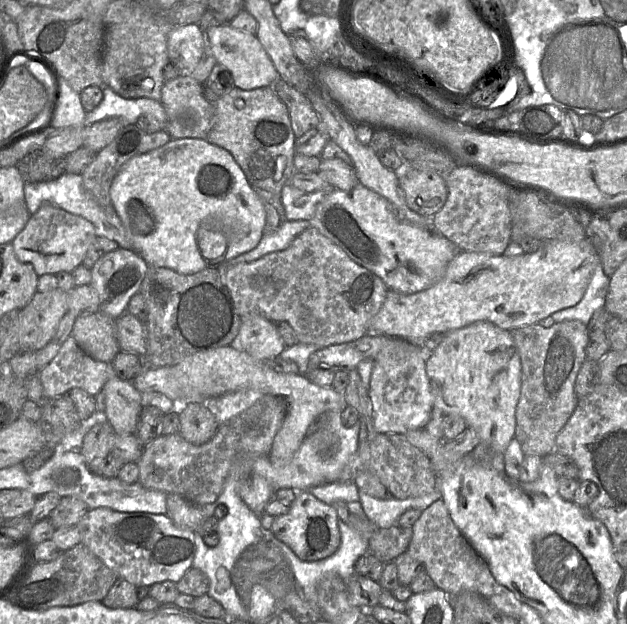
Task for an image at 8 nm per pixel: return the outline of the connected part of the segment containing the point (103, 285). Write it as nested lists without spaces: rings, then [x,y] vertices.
[[[118,248],[100,258],[93,268],[90,285],[96,290],[100,299],[100,311],[113,319],[118,319],[126,311],[130,299],[140,292],[150,266],[134,250]]]

